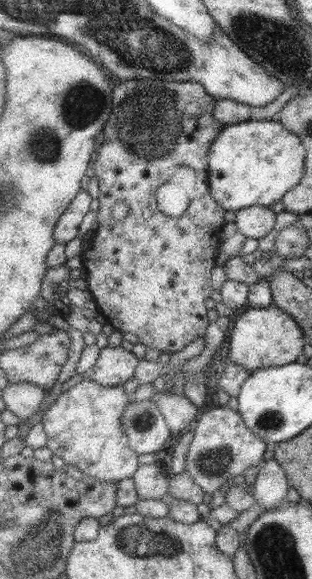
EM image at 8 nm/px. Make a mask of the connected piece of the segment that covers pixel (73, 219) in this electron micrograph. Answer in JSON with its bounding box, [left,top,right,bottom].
[54,190,93,243]

